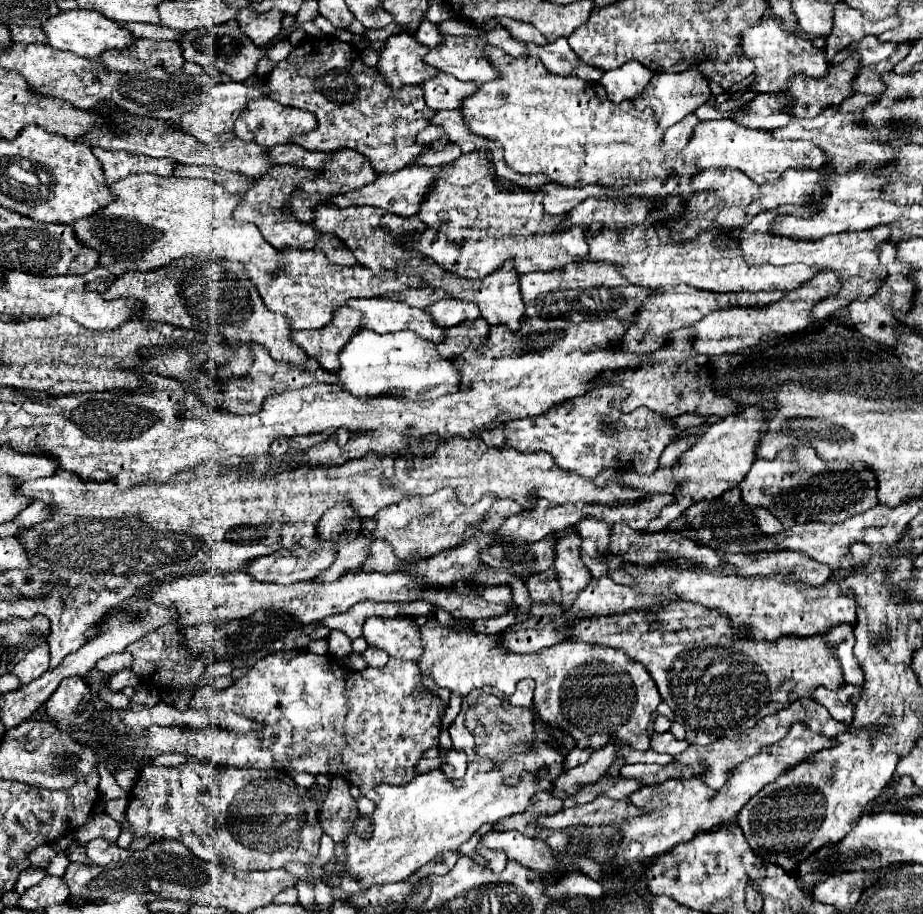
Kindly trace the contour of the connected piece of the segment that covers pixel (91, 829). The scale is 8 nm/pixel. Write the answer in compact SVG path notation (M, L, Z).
M94 813L90 819L76 829L76 841L86 843L86 837L104 837L110 843L116 843L120 835L120 825L106 813Z

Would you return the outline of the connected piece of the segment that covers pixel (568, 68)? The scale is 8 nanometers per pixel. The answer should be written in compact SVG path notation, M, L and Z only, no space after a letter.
M566 37L556 39L554 43L548 43L544 47L534 43L524 43L524 47L528 57L536 57L538 61L542 61L542 65L554 75L570 75L586 81L598 81L598 75L602 73L600 69L578 61Z

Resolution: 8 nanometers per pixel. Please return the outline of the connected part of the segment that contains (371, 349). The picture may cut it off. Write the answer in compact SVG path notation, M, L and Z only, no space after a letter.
M358 331L338 353L340 369L336 371L338 385L356 397L400 395L408 399L434 399L450 391L458 391L458 373L448 359L440 357L434 343L414 335L412 331L398 331L378 335L374 331Z

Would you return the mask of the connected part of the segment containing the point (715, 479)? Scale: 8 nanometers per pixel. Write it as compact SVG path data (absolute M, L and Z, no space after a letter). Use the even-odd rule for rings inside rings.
M744 407L736 415L728 415L720 419L718 423L704 429L704 433L696 439L694 445L690 445L672 465L672 475L676 477L676 493L674 503L666 505L662 513L650 521L646 529L640 531L640 535L646 533L658 533L668 527L670 521L674 521L686 507L700 499L716 499L732 485L738 485L746 473L750 471L750 465L754 463L754 451L758 445L758 437L766 431L764 417L760 407Z

